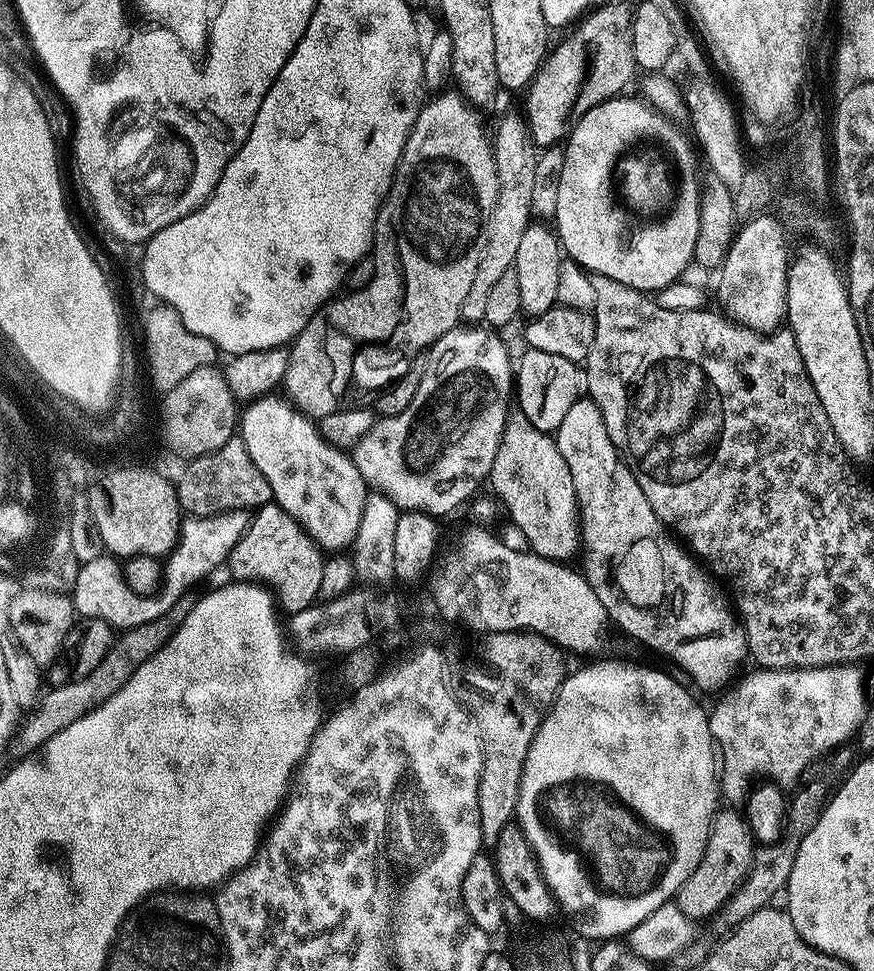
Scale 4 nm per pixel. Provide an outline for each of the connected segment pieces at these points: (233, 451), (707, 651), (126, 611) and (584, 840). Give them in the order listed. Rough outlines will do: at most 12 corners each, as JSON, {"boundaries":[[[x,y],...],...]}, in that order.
{"boundaries":[[[239,436],[176,480],[191,516],[255,510],[270,484]],[[591,398],[554,439],[607,619],[723,689],[725,589],[654,514]],[[121,561],[79,565],[71,598],[81,617],[121,616],[125,629],[156,620],[158,598],[124,581]],[[565,675],[515,819],[588,940],[669,903],[718,811],[708,712]]]}

